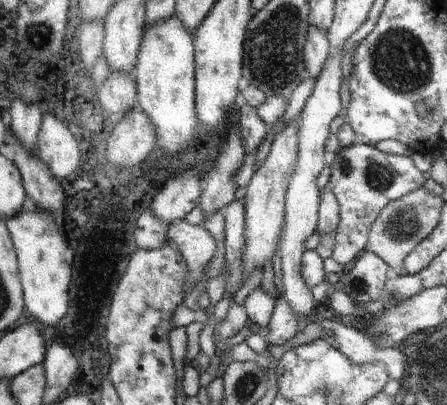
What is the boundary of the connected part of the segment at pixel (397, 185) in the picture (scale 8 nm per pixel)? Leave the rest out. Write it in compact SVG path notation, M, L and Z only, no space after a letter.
M352 144L330 155L331 176L328 187L334 191L338 221L334 232L332 258L347 267L365 250L367 234L378 213L389 202L422 187L425 181L410 156L388 155L376 147Z

